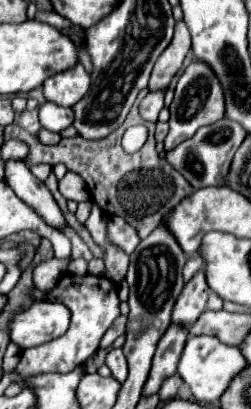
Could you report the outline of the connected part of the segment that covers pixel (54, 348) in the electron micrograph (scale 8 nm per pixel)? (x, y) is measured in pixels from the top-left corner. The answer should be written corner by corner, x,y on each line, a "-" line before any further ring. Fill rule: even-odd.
64,274
64,278
58,280
58,284
50,292
38,292
36,290
36,300
48,300
48,302
62,302
70,308
72,318
70,318
70,328
64,336
52,340
50,344
42,344
36,348
28,348
22,352
22,358
18,362
18,374
24,378
32,378
38,374
52,374
52,372
72,372
72,368
84,364
100,344
100,338
108,330
108,326
114,322
114,318
120,314
120,300
116,294
116,284
112,284
106,276
74,276
74,274

